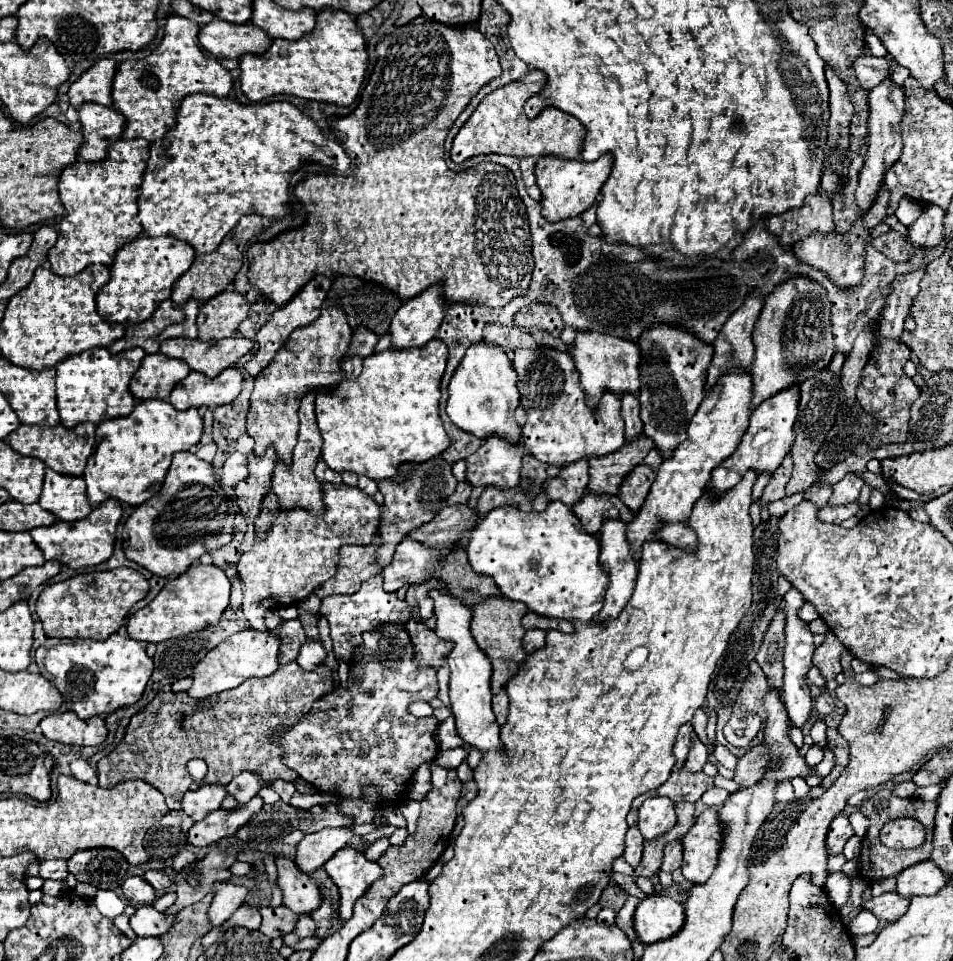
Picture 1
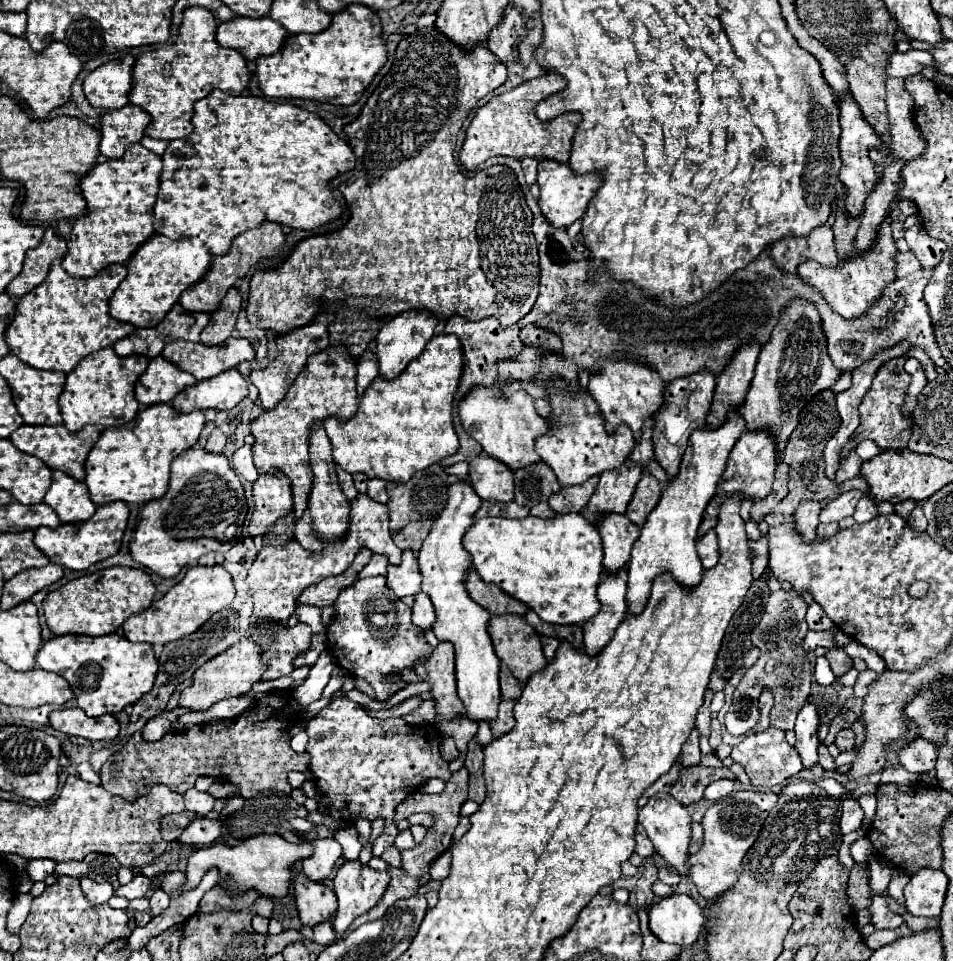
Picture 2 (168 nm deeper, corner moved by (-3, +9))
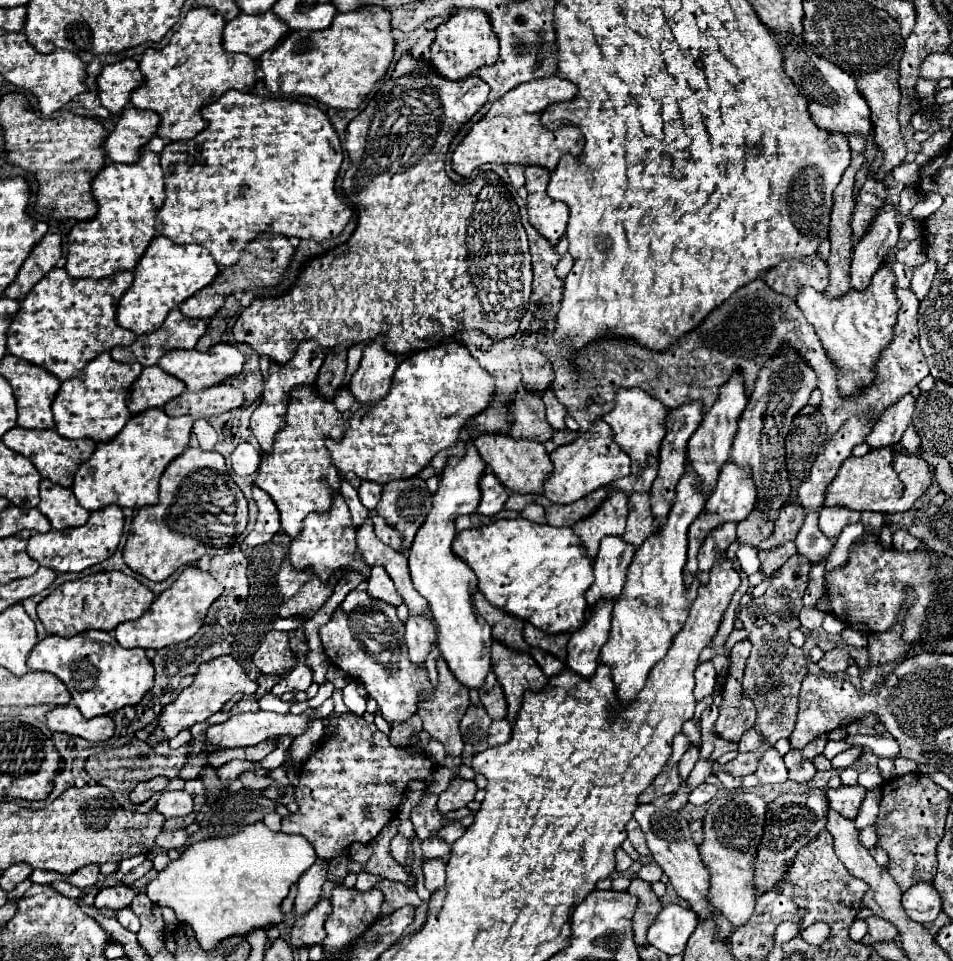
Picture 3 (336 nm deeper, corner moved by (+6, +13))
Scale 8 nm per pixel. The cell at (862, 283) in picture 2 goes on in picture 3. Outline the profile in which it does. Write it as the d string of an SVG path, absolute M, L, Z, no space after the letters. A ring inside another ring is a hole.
M883 262L865 290L851 288L849 292L837 298L829 298L823 292L815 292L815 288L811 286L801 286L797 292L797 306L805 312L805 318L815 326L823 342L823 348L841 368L841 396L849 396L865 388L869 380L875 378L873 364L879 358L879 352L885 348L885 344L891 342L893 324L899 310L899 300L893 292L893 284L895 274L891 270L891 262Z

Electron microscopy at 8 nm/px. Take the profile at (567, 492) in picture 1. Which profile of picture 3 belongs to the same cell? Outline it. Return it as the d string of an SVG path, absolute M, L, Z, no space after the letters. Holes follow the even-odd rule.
M597 488L573 504L551 504L545 508L547 522L551 526L571 526L577 520L589 516L591 510L601 504L601 500L605 500L605 488Z

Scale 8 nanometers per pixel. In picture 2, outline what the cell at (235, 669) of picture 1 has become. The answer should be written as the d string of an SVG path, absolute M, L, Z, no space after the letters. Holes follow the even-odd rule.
M242 638L238 644L234 644L232 648L228 648L220 656L208 660L206 664L202 664L196 670L194 684L192 684L192 688L182 690L178 706L202 712L202 710L208 710L210 706L214 706L216 702L220 702L224 698L244 696L244 694L248 694L252 690L252 686L262 678L264 672L266 672L266 664L262 664L258 644L252 642L250 638Z

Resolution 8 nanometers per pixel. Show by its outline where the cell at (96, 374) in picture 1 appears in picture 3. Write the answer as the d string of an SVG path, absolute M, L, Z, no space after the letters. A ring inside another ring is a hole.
M109 352L99 354L97 358L89 360L77 376L65 380L53 400L53 416L55 416L55 430L67 438L93 438L95 442L107 442L115 438L121 428L131 418L127 410L127 392L131 384L139 378L143 366L139 362L123 364L109 356Z

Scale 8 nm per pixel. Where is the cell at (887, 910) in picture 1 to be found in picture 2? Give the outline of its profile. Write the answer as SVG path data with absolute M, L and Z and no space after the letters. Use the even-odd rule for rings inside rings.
M880 894L880 896L874 896L872 898L872 906L868 908L870 910L870 916L872 916L872 924L876 930L894 930L898 926L902 926L902 918L898 914L894 914L888 906L886 906L886 898Z

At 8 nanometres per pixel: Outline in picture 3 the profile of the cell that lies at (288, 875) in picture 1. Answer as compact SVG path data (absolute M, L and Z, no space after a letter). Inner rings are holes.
M321 898L307 914L301 914L295 918L295 924L291 928L291 944L321 944L325 938L325 918L331 912L331 902L327 898Z

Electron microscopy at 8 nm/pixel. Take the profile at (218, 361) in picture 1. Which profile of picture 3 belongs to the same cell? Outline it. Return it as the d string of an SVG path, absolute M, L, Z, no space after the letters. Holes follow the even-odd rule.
M221 342L221 344L215 344L209 352L199 352L195 348L191 348L191 350L169 350L161 356L157 366L163 368L165 372L177 376L179 380L183 380L187 390L203 390L203 388L209 388L213 384L223 382L225 378L229 378L233 374L239 374L243 364L245 364L245 356L239 352L239 348L233 346L233 344Z

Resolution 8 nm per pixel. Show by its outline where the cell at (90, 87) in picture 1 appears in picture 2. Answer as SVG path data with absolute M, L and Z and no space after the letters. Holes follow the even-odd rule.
M124 54L116 62L102 64L84 80L84 92L92 106L104 110L116 110L128 104L128 94L132 90L132 68L136 58Z

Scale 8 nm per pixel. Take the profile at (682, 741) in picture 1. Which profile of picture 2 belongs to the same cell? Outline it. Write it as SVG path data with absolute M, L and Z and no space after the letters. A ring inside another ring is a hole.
M692 730L684 748L682 748L682 766L696 766L700 764L700 748L698 748L698 730Z

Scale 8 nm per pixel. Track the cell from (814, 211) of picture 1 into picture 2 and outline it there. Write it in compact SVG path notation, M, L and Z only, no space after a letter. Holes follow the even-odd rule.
M826 224L816 228L806 238L784 238L776 242L770 248L770 256L776 268L792 274L796 274L798 266L804 260L816 260L818 264L824 264L824 268L836 268L836 264L840 262L834 248L832 228L828 228Z

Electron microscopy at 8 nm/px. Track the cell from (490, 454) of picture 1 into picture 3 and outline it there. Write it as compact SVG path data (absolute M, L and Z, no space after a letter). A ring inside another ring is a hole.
M485 472L479 480L479 490L481 490L481 502L477 512L485 516L493 516L499 510L503 510L509 494L505 492L505 486L493 476L493 472Z

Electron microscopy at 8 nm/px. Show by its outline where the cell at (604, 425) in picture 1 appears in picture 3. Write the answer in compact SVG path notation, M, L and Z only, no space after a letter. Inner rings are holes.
M595 420L593 426L587 432L581 432L571 444L557 446L549 454L549 458L553 462L553 472L547 474L543 490L545 490L545 496L555 504L571 504L571 502L583 498L585 494L593 492L595 488L613 484L621 476L631 472L629 470L631 460L629 460L627 452L623 452L615 444L613 432L603 420Z

